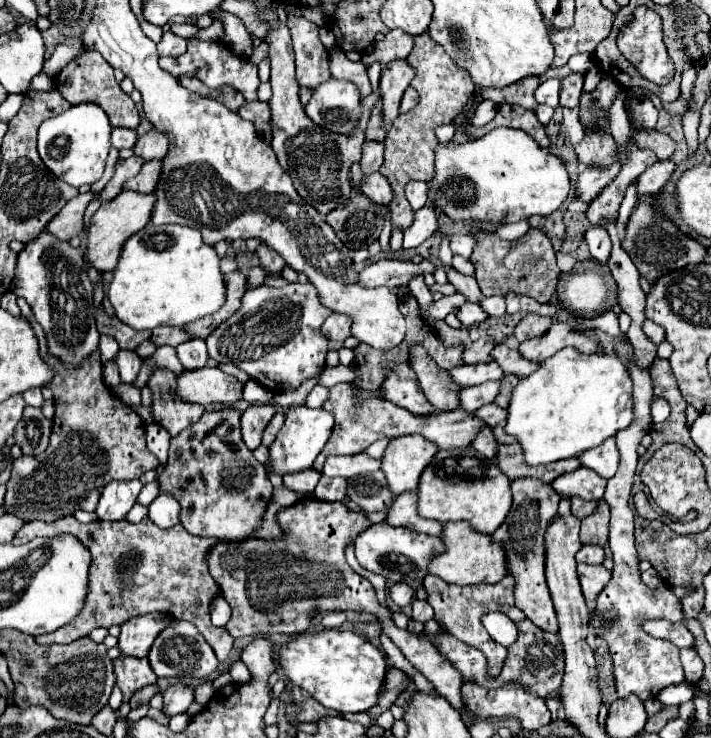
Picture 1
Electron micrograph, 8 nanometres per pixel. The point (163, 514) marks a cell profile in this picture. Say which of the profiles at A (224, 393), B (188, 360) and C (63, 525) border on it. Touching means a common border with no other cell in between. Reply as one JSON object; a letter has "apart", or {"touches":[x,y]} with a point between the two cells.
{"A":"apart","B":"apart","C":{"touches":[161,526]}}

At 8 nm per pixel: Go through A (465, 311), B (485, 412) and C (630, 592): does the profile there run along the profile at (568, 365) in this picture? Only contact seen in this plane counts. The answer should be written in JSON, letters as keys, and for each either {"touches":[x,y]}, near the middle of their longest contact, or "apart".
{"A":"apart","B":{"touches":[506,430]},"C":{"touches":[633,404]}}

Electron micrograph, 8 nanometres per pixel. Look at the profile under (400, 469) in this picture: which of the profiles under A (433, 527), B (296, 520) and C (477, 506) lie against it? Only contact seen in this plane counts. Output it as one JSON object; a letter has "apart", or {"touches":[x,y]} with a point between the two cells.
{"A":{"touches":[406,491]},"B":"apart","C":{"touches":[425,468]}}

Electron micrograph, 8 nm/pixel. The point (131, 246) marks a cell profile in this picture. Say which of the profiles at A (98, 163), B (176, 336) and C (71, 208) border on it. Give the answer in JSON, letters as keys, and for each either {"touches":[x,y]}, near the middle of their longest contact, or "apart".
{"A":"apart","B":{"touches":[168,325]},"C":"apart"}

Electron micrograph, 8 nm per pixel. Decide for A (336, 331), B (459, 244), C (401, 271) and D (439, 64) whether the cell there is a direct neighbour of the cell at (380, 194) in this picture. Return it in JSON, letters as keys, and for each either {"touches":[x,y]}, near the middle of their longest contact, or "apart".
{"A":"apart","B":"apart","C":"apart","D":{"touches":[389,186]}}

